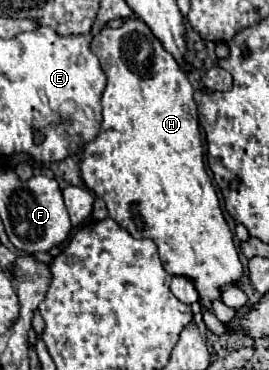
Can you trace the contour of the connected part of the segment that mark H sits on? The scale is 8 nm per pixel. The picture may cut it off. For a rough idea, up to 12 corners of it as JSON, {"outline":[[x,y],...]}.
{"outline":[[138,17],[108,81],[82,181],[210,309],[244,269],[194,87]]}

